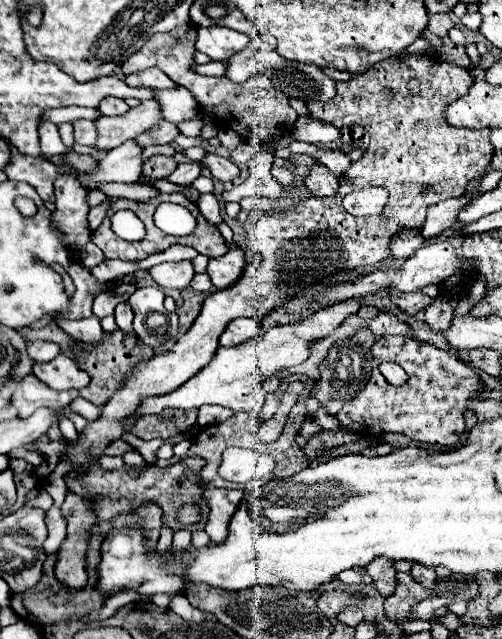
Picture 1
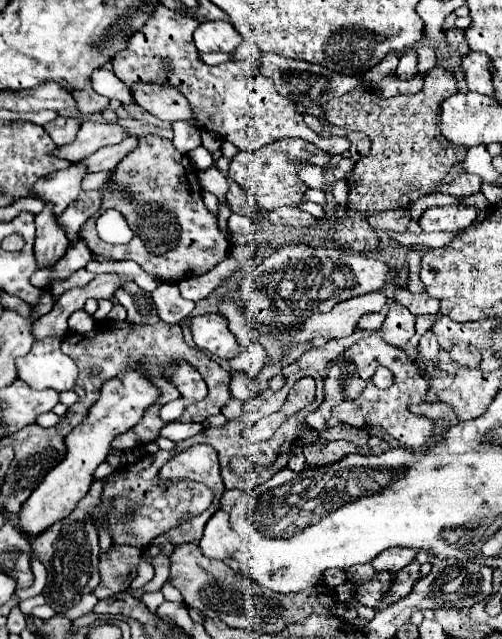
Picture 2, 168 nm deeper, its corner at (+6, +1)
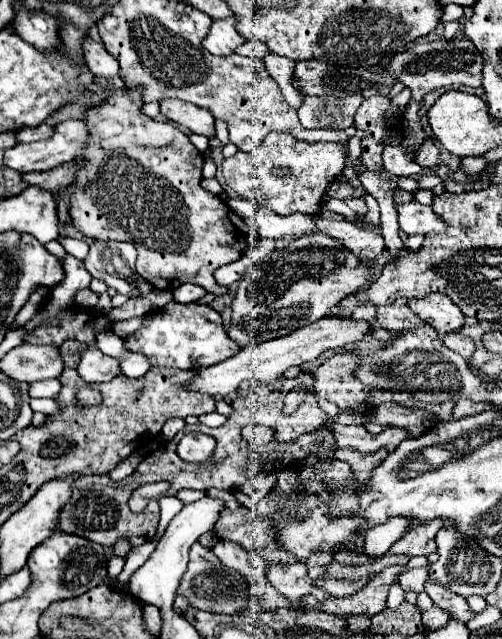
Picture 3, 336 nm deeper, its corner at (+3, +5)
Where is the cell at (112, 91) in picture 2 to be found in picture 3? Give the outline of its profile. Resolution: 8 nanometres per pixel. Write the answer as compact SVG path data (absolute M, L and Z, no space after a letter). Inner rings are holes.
M90 35L84 37L84 43L82 43L82 55L84 55L84 61L88 65L88 69L96 75L96 77L102 77L102 79L112 79L118 75L118 61L106 51L104 43L98 43L94 41Z

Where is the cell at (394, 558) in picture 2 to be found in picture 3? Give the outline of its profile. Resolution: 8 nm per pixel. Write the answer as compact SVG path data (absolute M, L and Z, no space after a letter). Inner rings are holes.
M442 517L438 519L430 519L414 529L410 529L402 539L398 539L398 543L394 543L394 547L390 547L390 553L400 555L406 553L410 557L414 555L430 555L436 551L436 541L434 535L436 531L444 525L446 521Z

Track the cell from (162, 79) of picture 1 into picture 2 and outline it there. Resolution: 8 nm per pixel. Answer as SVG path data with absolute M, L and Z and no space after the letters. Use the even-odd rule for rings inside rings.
M133 83L131 93L135 95L135 101L145 107L149 113L153 113L159 119L165 121L189 121L191 119L191 107L181 91L171 85L157 85L157 83Z

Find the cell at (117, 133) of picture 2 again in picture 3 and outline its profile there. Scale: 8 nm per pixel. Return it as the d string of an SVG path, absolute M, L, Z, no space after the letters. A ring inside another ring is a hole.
M64 121L54 125L54 135L34 143L18 143L4 151L4 163L18 171L48 171L82 155L88 131L82 121Z

